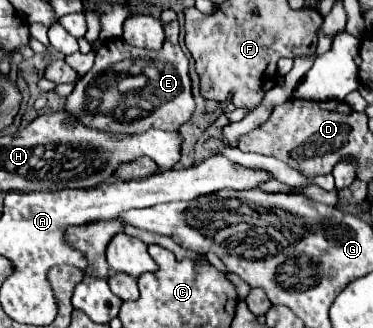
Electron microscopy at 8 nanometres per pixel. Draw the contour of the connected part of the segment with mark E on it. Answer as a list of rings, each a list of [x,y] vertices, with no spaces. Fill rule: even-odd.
[[[171,21],[165,25],[165,43],[159,51],[137,49],[123,39],[105,41],[103,47],[97,51],[93,69],[77,81],[73,93],[65,99],[63,109],[73,115],[77,123],[99,129],[103,133],[139,135],[149,129],[179,131],[179,127],[187,123],[195,111],[189,61],[179,47],[179,23]],[[121,61],[133,61],[133,65],[137,65],[139,61],[139,69],[133,73],[145,77],[145,85],[141,89],[127,89],[123,91],[123,95],[117,91],[115,75],[109,69]]]

